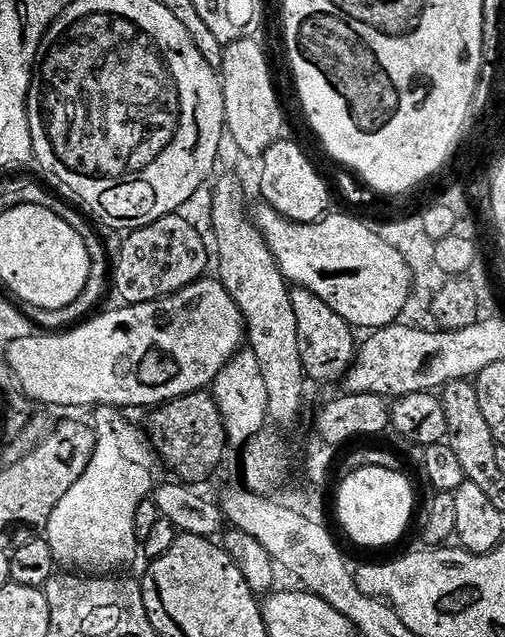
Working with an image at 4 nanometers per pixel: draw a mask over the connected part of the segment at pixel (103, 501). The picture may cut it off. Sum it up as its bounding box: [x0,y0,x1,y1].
[44,407,158,573]

